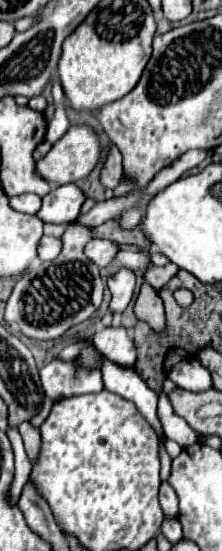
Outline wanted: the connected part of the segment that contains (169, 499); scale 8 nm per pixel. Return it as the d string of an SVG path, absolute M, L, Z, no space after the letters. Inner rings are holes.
M161 482L161 488L159 488L159 502L161 502L161 508L163 508L165 516L171 516L171 518L177 516L177 512L179 512L177 494L175 494L175 490L169 486L169 482Z

